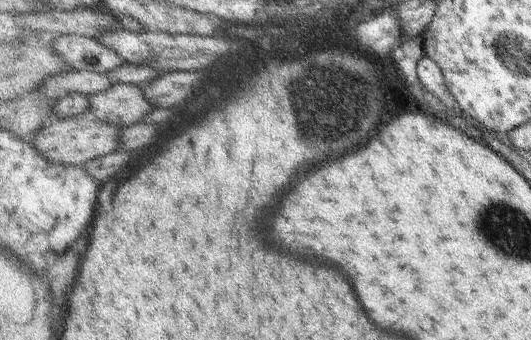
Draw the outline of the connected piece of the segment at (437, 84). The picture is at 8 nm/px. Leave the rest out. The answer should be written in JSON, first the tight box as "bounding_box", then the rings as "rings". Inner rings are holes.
{"bounding_box":[417,54,462,111],"rings":[[[427,54],[417,63],[417,75],[423,88],[435,94],[446,107],[453,111],[462,110],[457,98],[444,89],[446,78],[443,69]]]}

